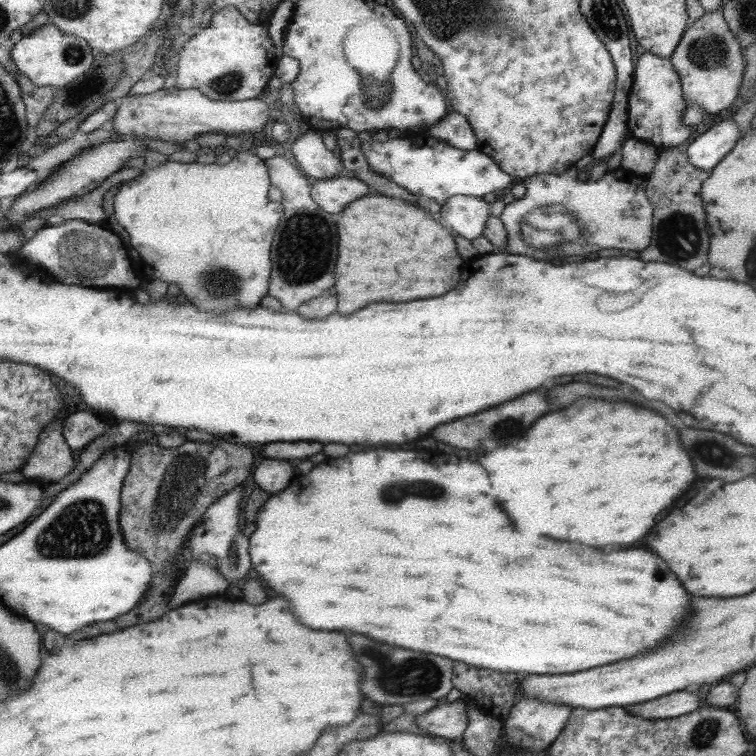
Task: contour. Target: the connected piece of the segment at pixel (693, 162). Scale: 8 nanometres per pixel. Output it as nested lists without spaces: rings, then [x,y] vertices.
[[[733,119],[722,120],[699,136],[687,146],[687,162],[693,168],[711,171],[736,146],[745,135]]]

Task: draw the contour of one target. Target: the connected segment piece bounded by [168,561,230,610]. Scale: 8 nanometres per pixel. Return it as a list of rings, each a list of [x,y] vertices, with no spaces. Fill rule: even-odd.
[[[195,561],[189,564],[184,576],[176,584],[168,610],[195,601],[202,596],[209,596],[216,592],[223,592],[230,586],[228,580],[215,568],[212,563]]]

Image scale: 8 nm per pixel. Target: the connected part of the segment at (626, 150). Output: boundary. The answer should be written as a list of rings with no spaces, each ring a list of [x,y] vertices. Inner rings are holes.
[[[627,139],[627,142],[621,144],[620,152],[623,156],[619,167],[621,170],[627,168],[629,172],[647,176],[657,161],[659,149],[637,139]]]

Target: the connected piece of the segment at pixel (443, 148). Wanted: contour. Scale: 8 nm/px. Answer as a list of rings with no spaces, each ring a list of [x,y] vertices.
[[[390,138],[386,141],[367,141],[356,143],[356,150],[362,153],[369,169],[401,186],[409,194],[421,194],[442,205],[450,196],[463,195],[482,197],[489,192],[502,190],[509,186],[512,176],[500,169],[486,153],[478,150],[466,151],[453,148],[433,138],[427,139],[423,146],[412,145],[412,140]]]

